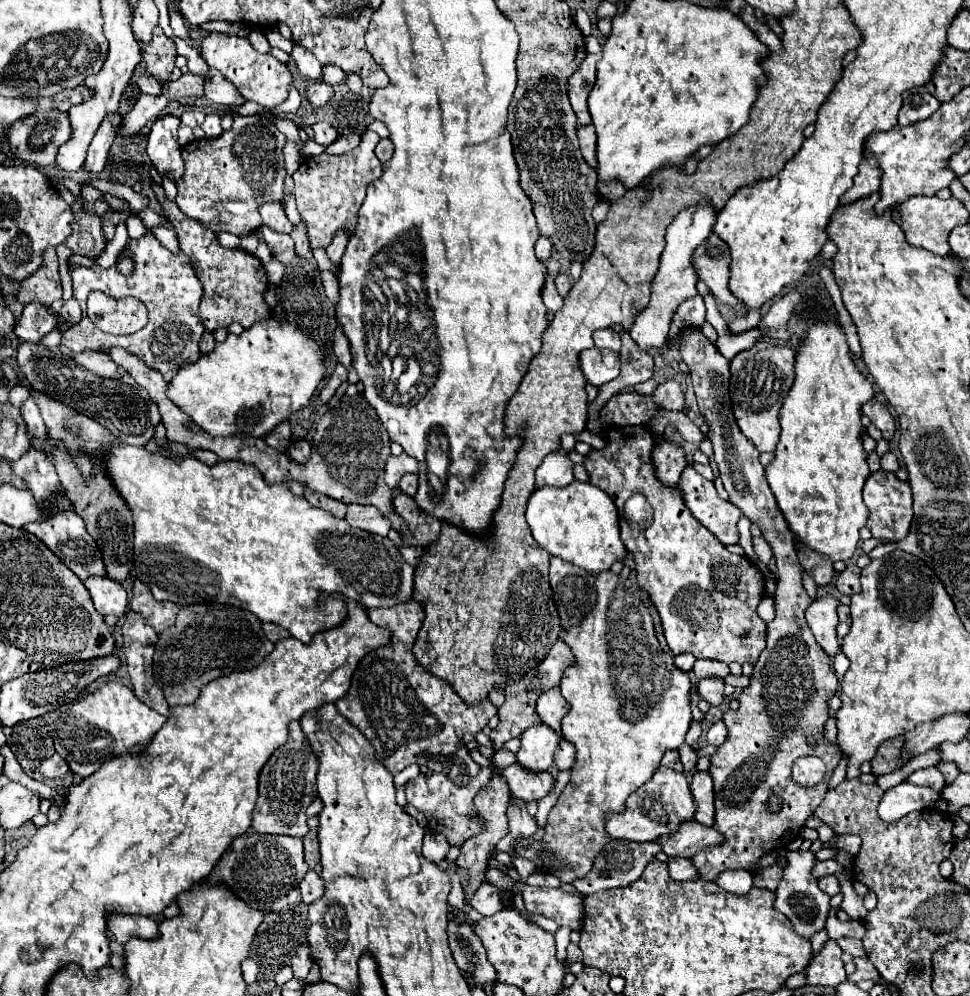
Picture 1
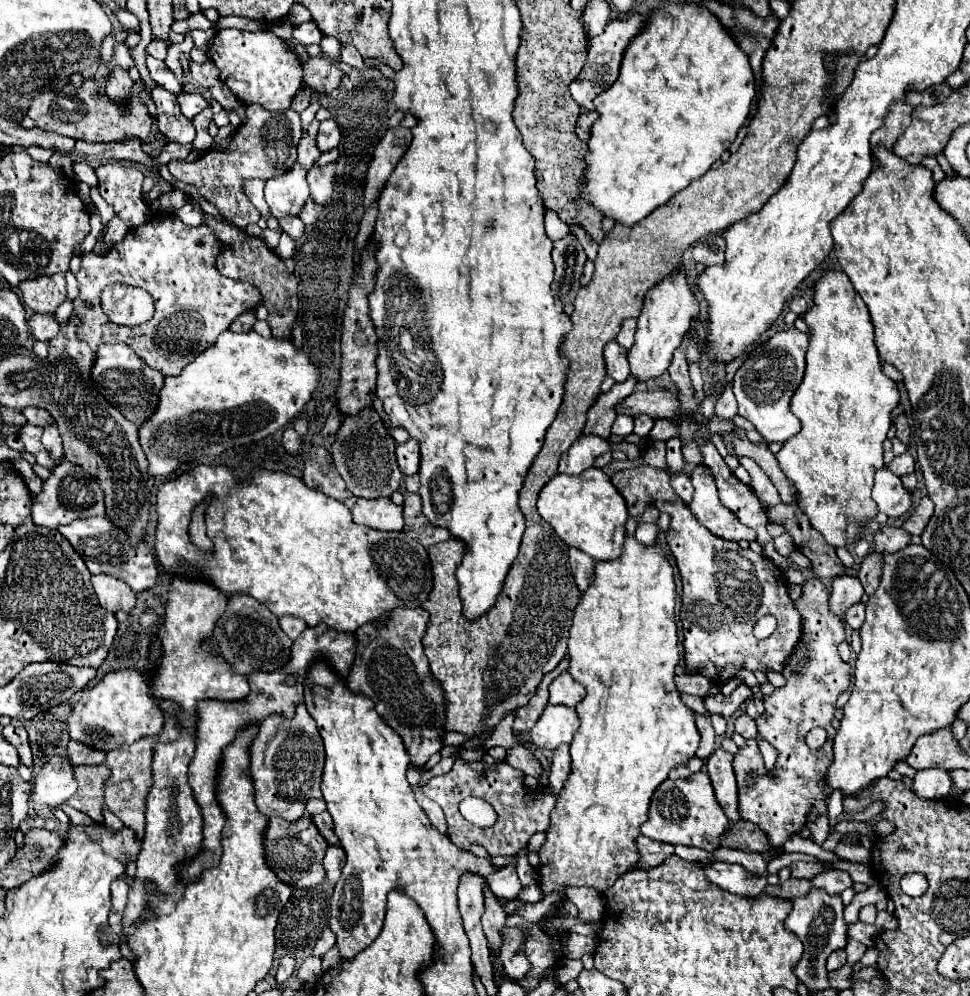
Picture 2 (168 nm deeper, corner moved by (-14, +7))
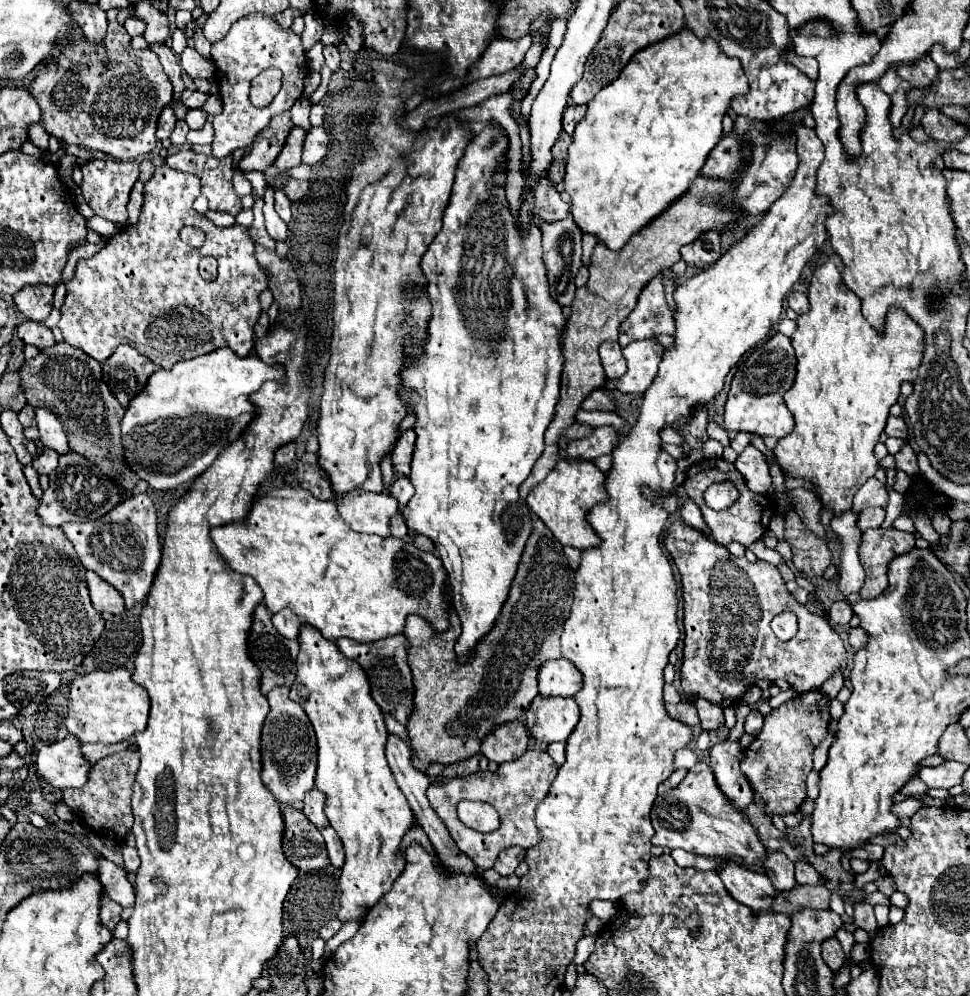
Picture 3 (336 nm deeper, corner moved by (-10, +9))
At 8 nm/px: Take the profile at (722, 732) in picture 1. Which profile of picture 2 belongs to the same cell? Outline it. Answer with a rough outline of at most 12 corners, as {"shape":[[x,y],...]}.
{"shape":[[748,714],[734,720],[742,738],[756,738],[756,722]]}

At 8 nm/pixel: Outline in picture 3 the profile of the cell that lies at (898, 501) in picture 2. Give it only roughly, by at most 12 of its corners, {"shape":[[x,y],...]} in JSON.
{"shape":[[870,478],[854,494],[852,508],[886,506],[888,490]]}

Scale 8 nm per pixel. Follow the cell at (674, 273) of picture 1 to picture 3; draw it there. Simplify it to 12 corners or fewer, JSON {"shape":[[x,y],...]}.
{"shape":[[652,338],[622,348],[628,372],[614,382],[644,394],[658,374],[664,346]]}

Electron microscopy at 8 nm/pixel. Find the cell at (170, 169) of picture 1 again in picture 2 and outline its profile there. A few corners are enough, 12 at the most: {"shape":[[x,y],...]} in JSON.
{"shape":[[200,94],[178,96],[186,118],[194,118],[208,102]]}

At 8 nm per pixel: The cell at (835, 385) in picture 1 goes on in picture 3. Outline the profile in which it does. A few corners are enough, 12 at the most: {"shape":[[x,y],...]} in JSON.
{"shape":[[834,252],[790,336],[796,426],[774,454],[836,516],[874,456],[924,330],[862,316]]}

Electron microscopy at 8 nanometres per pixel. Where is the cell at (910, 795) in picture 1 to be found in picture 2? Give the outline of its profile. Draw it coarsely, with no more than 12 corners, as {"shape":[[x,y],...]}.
{"shape":[[942,768],[920,770],[912,792],[924,800],[950,794],[950,776]]}

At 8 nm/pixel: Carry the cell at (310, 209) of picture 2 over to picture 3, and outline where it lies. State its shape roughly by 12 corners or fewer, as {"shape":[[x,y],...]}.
{"shape":[[306,180],[284,182],[282,190],[292,202],[308,192]]}

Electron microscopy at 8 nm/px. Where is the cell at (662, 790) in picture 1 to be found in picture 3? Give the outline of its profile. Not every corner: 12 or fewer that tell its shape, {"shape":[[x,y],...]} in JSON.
{"shape":[[698,762],[668,792],[680,810],[652,810],[652,844],[764,862],[776,892],[794,862],[768,860],[740,808]]}

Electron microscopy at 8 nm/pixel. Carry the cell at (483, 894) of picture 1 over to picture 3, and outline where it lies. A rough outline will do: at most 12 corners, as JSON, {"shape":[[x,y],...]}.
{"shape":[[518,846],[498,854],[494,870],[508,876],[526,858],[526,850]]}

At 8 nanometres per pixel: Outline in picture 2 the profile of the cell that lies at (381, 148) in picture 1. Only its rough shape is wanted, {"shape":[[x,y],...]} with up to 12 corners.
{"shape":[[392,128],[374,150],[362,204],[378,198],[412,142],[408,128]]}

